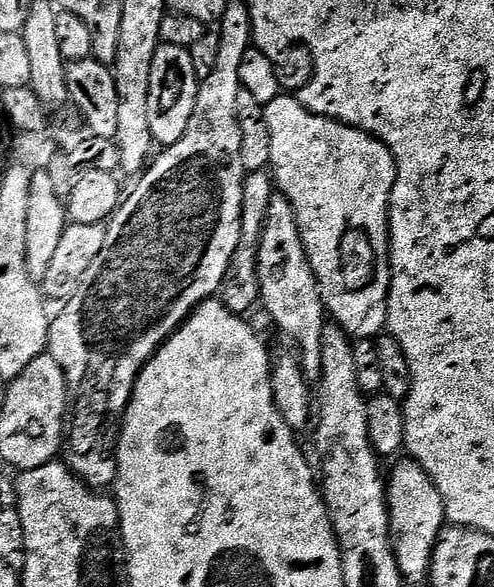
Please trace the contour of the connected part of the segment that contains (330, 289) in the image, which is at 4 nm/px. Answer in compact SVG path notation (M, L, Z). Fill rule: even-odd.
M280 94L265 106L271 135L274 183L295 208L299 233L307 248L311 269L319 280L330 319L356 341L378 337L387 326L387 298L391 294L391 195L395 189L395 155L369 132L315 116L294 95Z

